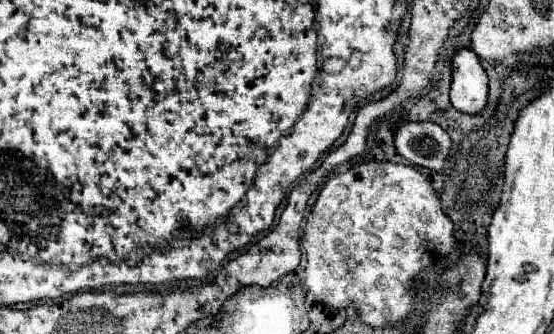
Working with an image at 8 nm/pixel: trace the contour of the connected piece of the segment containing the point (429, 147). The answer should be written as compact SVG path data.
M405 121L395 131L395 149L413 165L441 171L451 151L451 139L437 123Z

